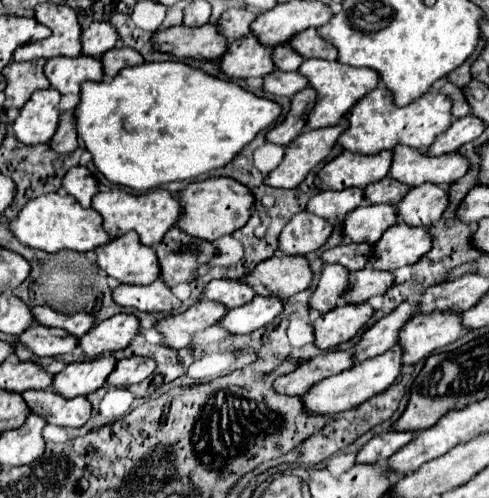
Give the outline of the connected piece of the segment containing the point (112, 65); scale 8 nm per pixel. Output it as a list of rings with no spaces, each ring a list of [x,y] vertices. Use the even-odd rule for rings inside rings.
[[[112,48],[110,52],[106,52],[106,56],[102,54],[100,56],[100,62],[102,62],[102,68],[106,76],[116,76],[122,68],[128,68],[128,66],[138,66],[142,64],[142,56],[138,52],[134,52],[132,48]]]

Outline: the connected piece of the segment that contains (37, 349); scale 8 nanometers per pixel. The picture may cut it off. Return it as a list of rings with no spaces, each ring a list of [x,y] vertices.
[[[32,324],[26,328],[18,340],[34,354],[34,356],[58,356],[72,352],[76,348],[76,340],[58,328],[40,328],[40,324]]]

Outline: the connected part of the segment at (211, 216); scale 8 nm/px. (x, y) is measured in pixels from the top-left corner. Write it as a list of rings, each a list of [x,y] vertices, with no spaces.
[[[206,178],[202,182],[192,182],[178,192],[178,202],[180,202],[180,216],[176,226],[188,236],[208,242],[242,228],[248,222],[250,208],[254,204],[252,192],[248,192],[244,184],[232,178]]]

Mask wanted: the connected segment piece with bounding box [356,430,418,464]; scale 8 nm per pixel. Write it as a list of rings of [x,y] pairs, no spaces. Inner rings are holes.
[[[390,430],[386,434],[374,436],[360,452],[356,462],[358,464],[384,464],[388,462],[388,458],[402,446],[406,446],[412,438],[418,436],[418,430],[414,432],[398,432],[398,430]]]

